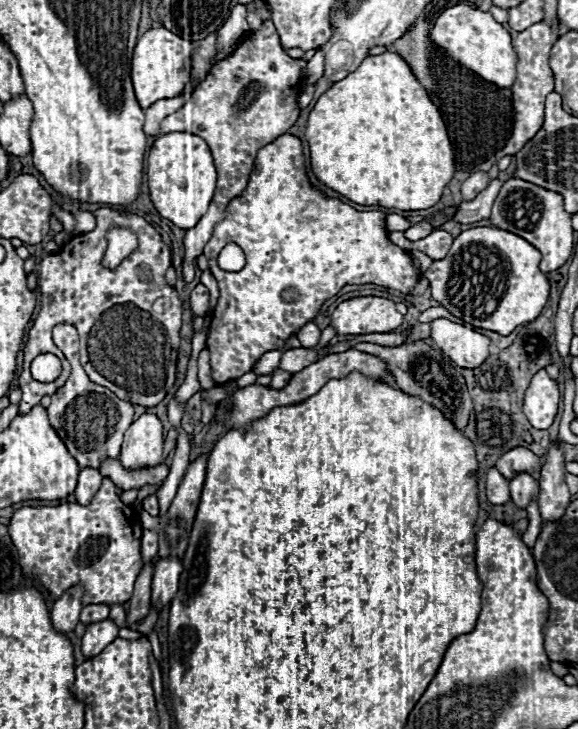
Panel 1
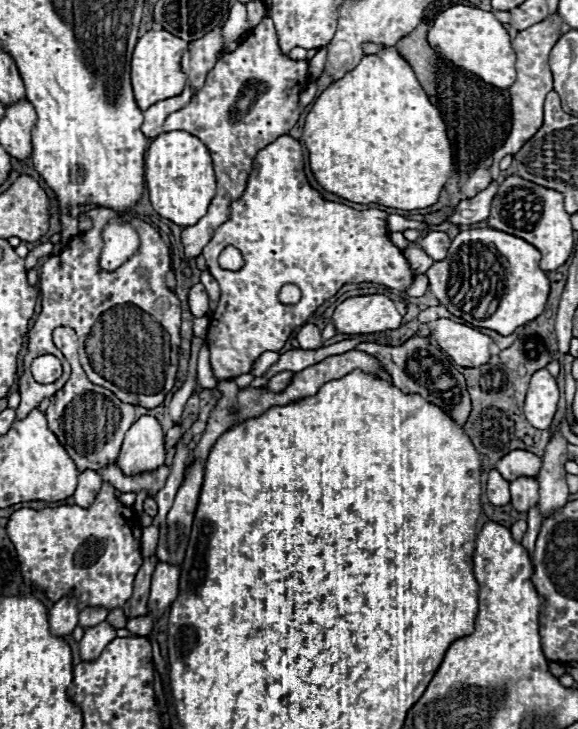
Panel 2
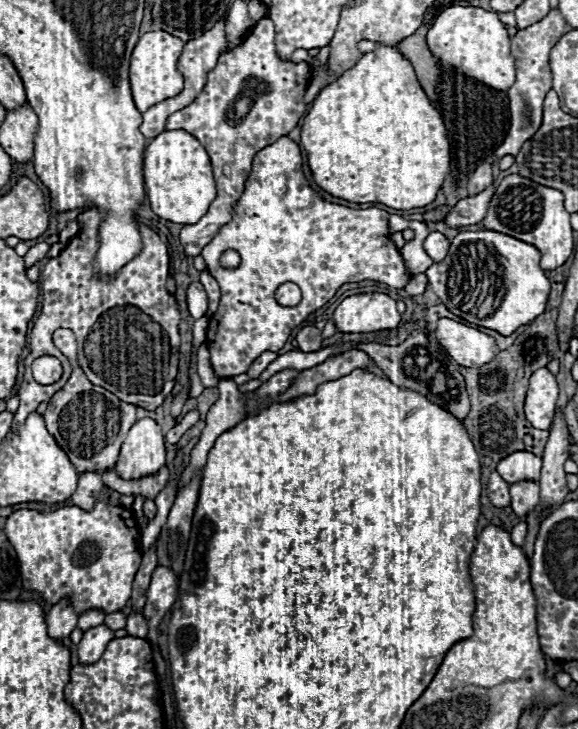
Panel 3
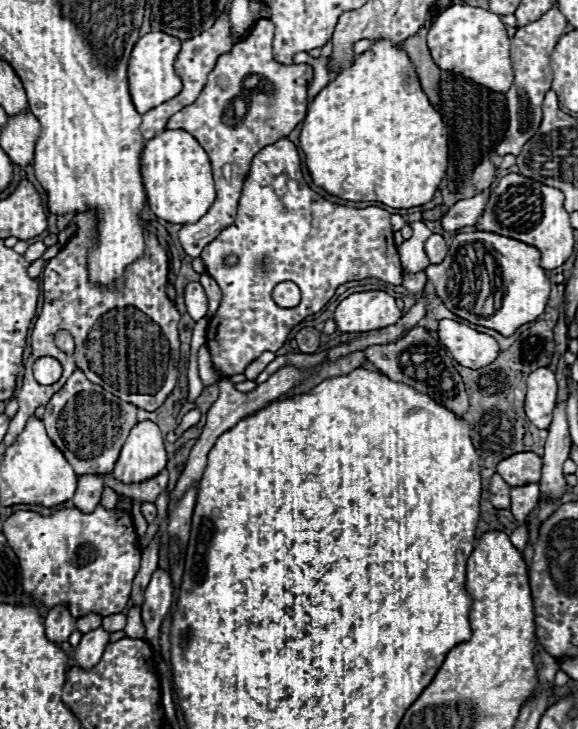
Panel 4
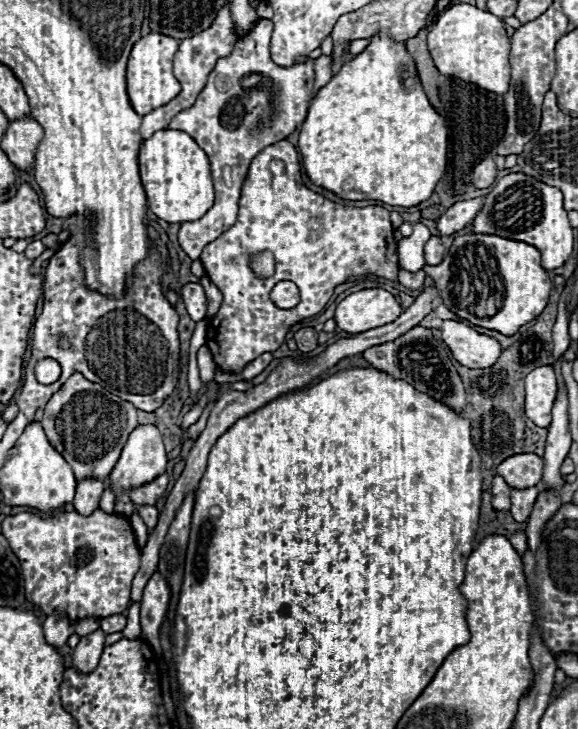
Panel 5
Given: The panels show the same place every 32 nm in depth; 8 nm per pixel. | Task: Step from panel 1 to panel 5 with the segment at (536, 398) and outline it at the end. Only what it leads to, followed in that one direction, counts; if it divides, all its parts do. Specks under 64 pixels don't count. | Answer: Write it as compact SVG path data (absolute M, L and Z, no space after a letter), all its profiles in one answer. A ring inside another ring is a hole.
M540 366L526 376L526 416L540 428L550 426L550 410L556 398L556 374L552 366Z

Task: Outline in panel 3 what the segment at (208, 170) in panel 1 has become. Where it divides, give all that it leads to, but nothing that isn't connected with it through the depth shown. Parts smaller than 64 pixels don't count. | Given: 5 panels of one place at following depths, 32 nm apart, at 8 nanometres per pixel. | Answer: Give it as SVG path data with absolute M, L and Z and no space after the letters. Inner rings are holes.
M166 130L150 140L144 150L144 186L156 216L174 224L196 224L216 198L210 156L204 146L184 130Z

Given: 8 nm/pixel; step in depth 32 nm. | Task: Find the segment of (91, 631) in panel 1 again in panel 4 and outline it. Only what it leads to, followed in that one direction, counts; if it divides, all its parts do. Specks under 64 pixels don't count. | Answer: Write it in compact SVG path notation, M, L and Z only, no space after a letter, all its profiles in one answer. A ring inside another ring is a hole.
M96 628L96 630L84 634L74 652L76 666L80 666L84 670L94 668L100 662L100 656L108 644L108 636L110 636L110 632L106 632L102 628Z

